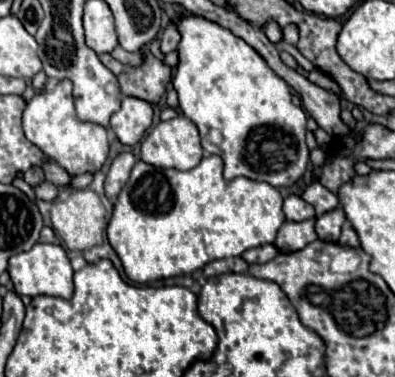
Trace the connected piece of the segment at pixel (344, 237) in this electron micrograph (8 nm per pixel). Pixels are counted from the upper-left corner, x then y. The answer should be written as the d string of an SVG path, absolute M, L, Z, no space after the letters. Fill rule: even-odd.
M345 222L345 226L343 226L339 244L341 246L351 246L351 248L357 248L359 246L359 238L357 238L357 234L355 234L355 230L353 230L353 226L349 222Z

